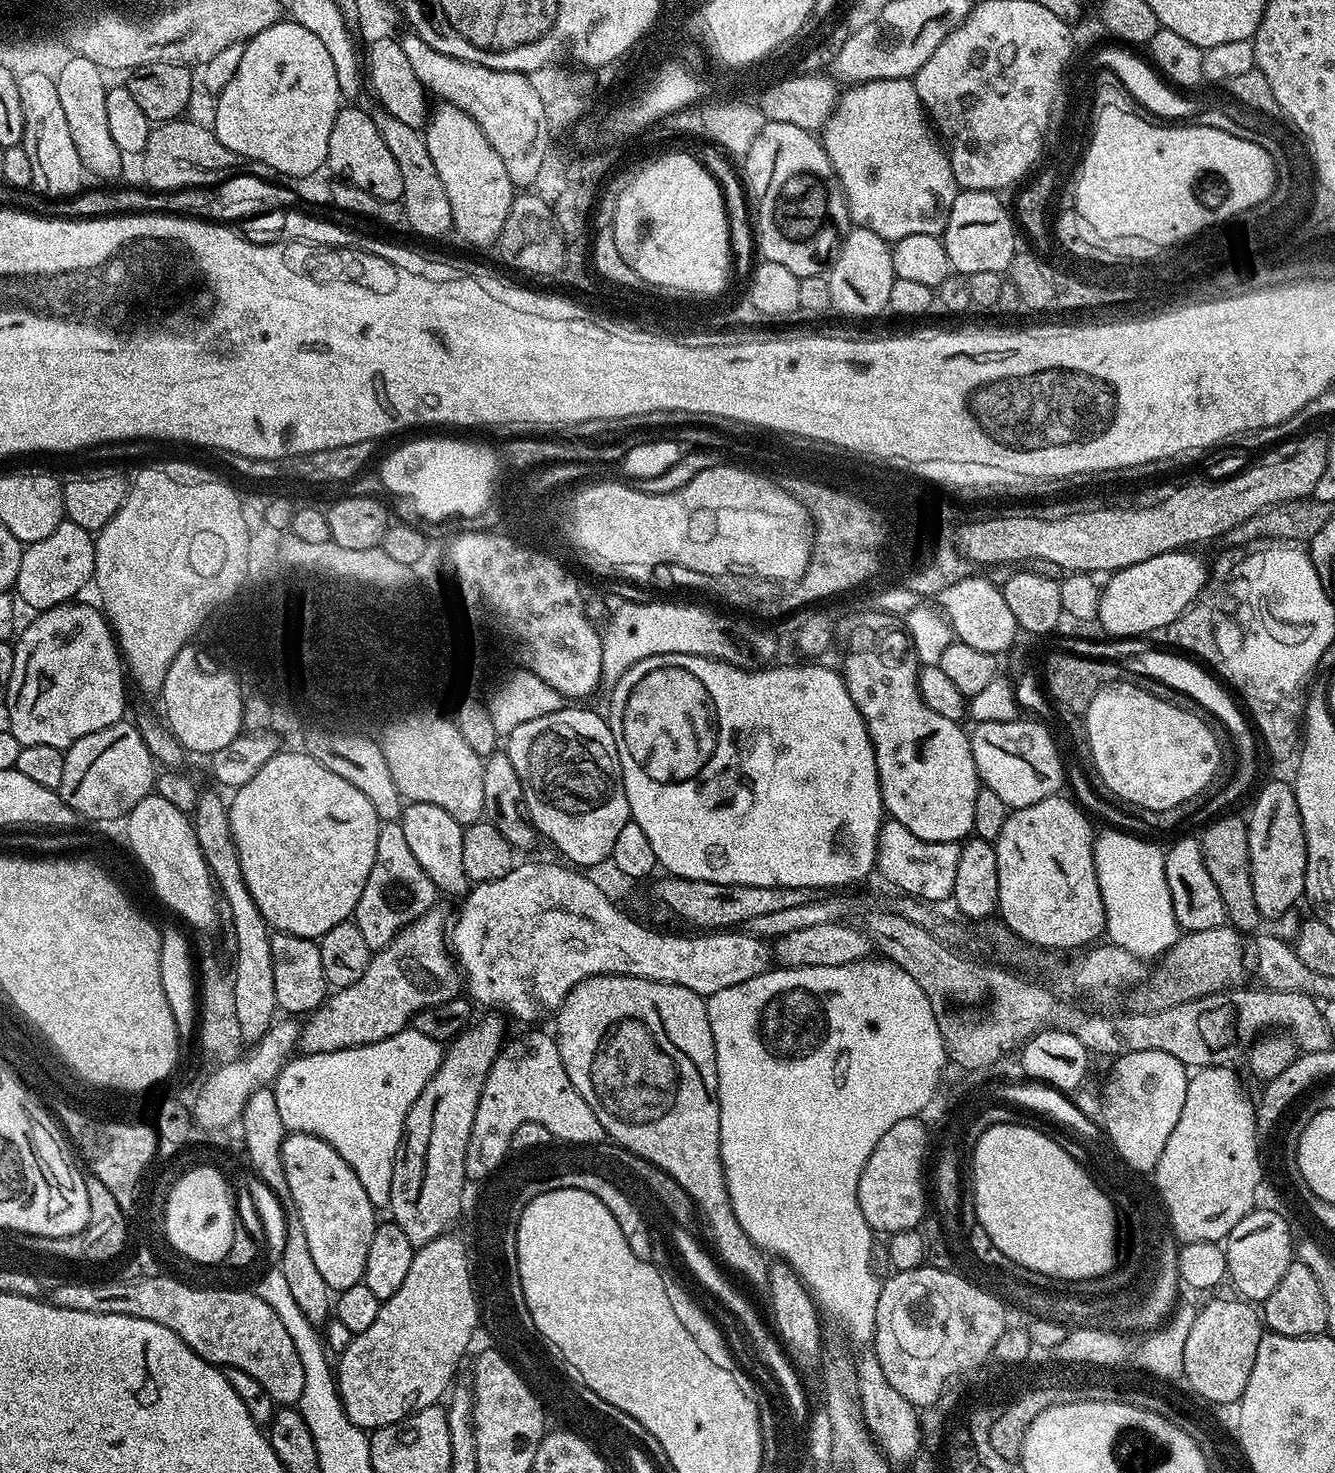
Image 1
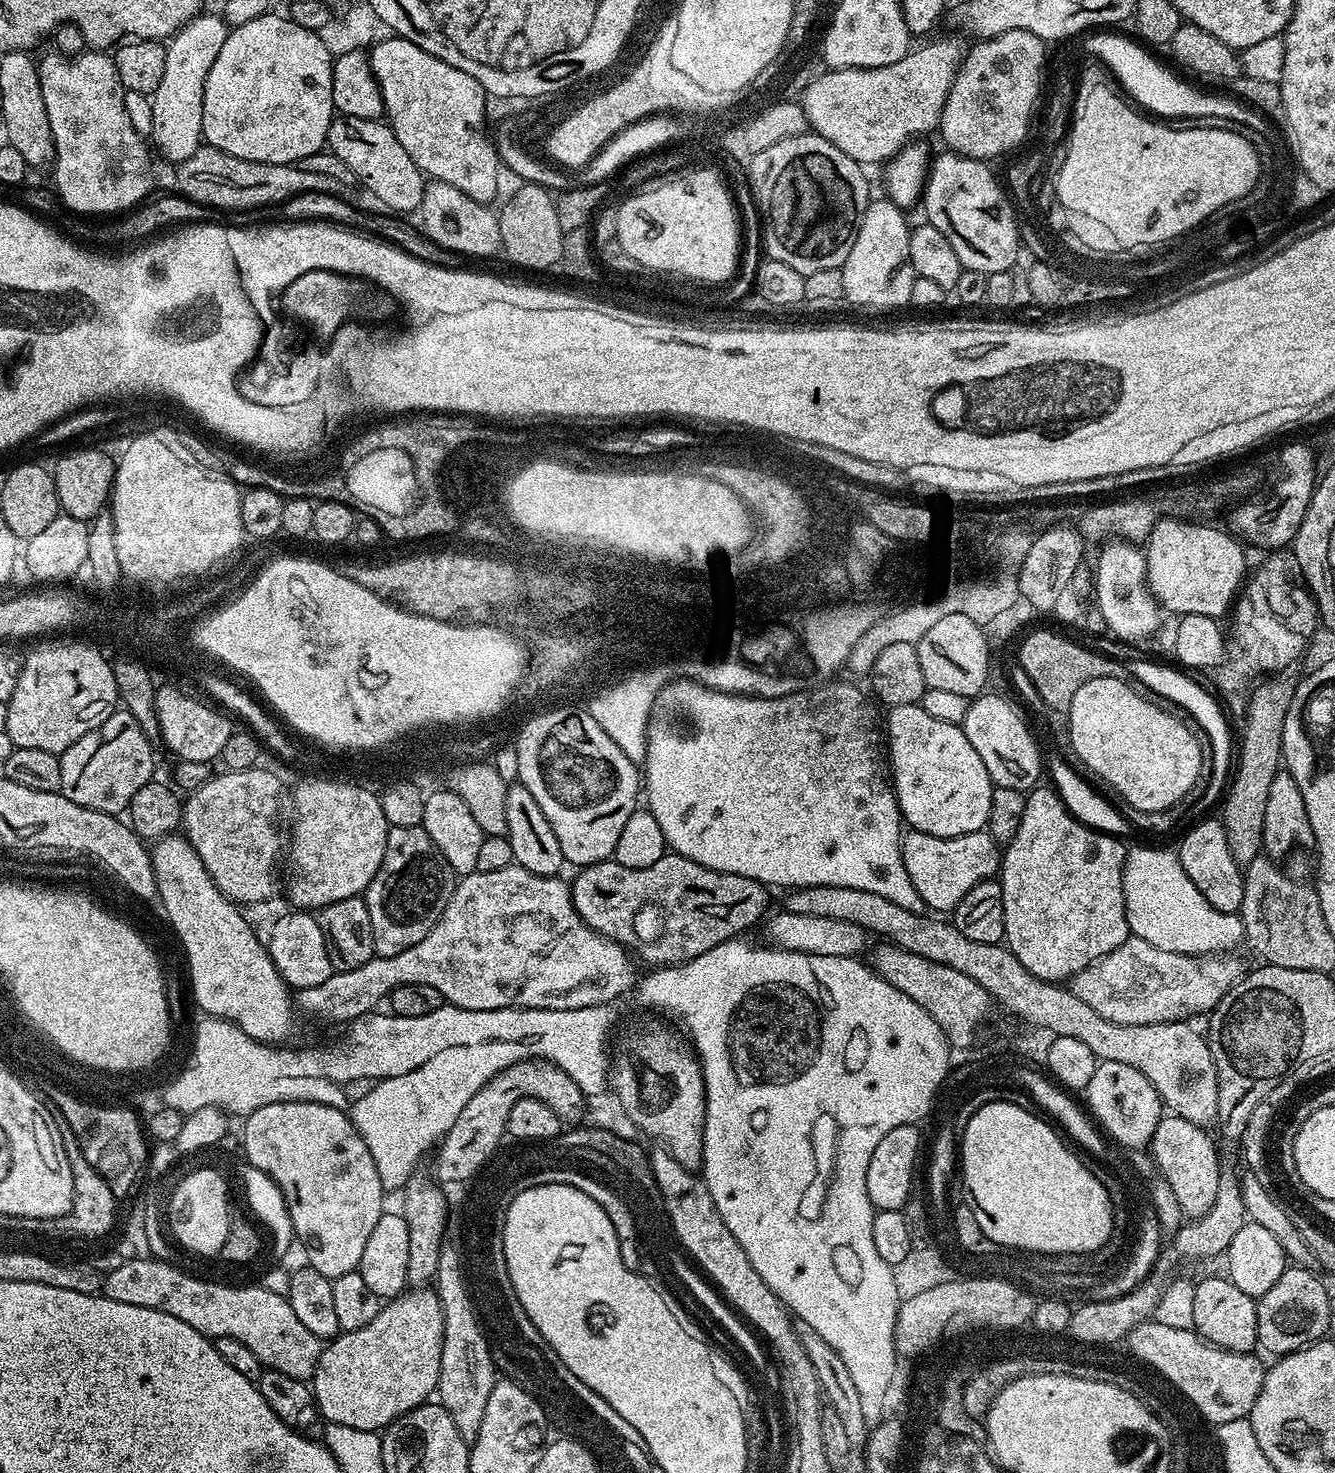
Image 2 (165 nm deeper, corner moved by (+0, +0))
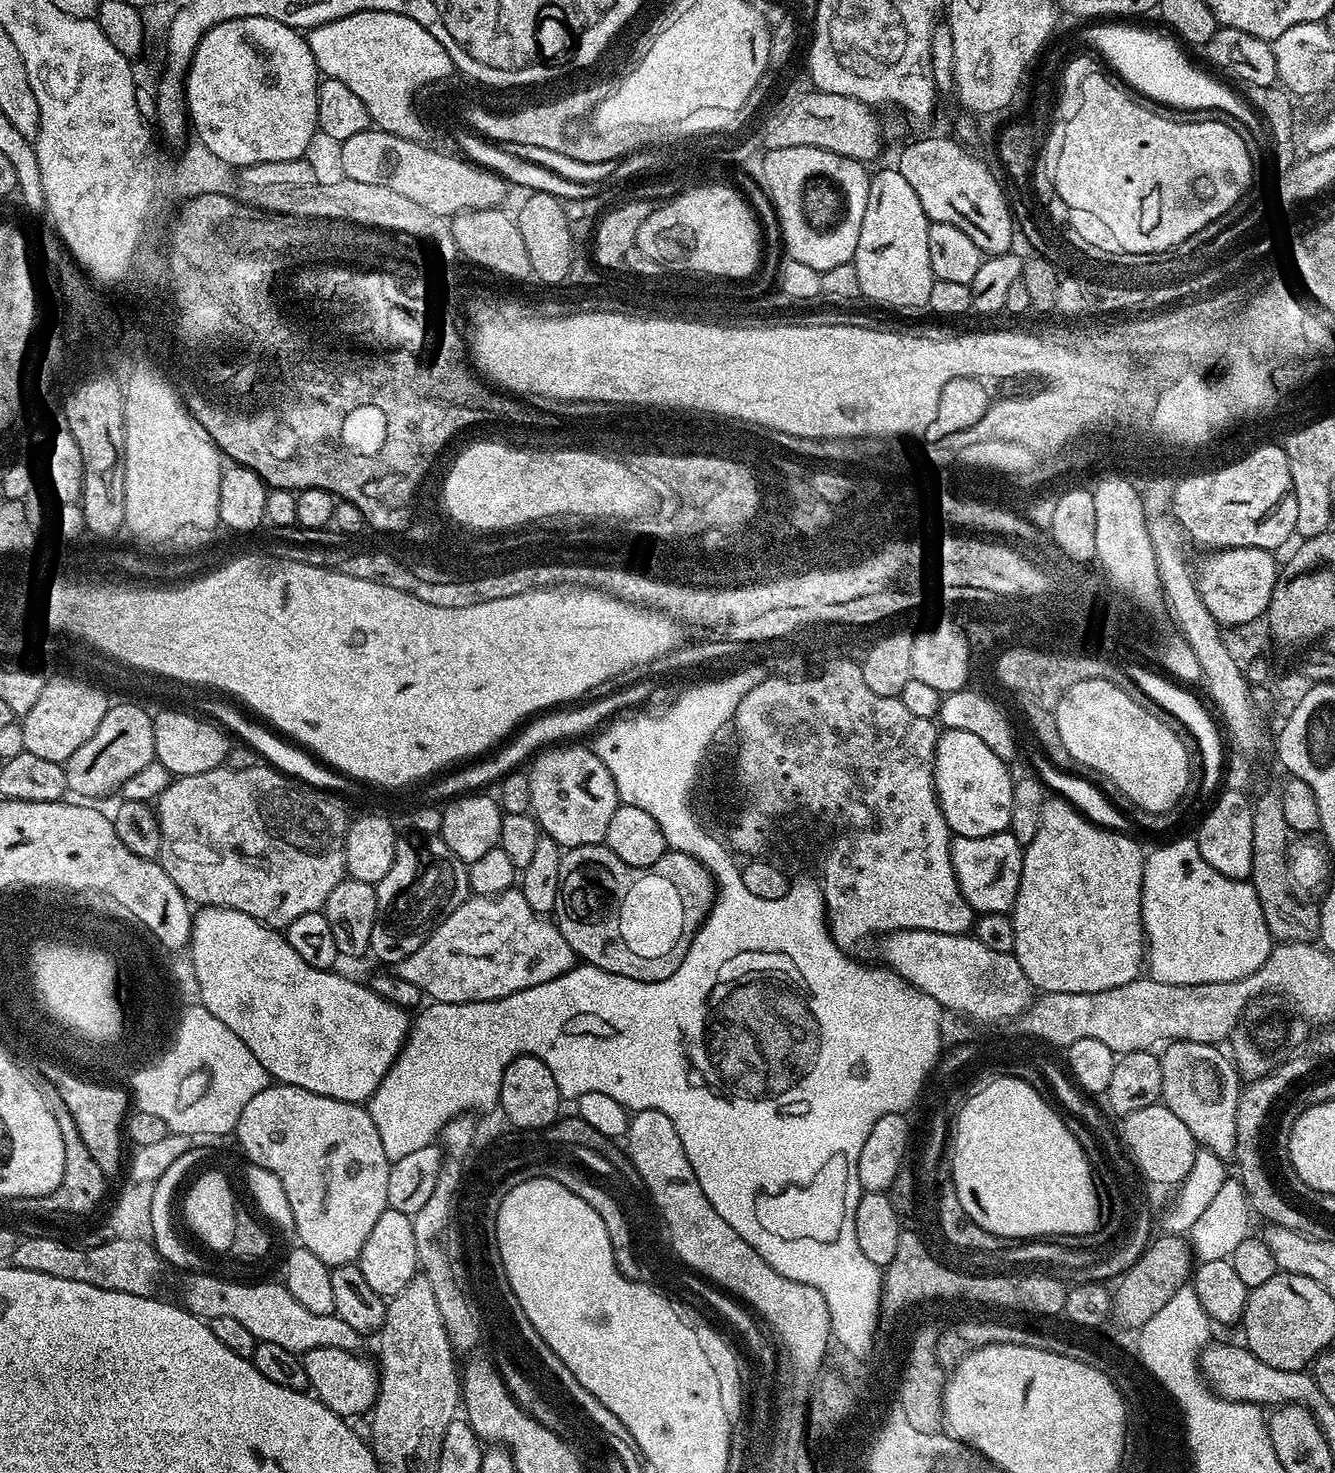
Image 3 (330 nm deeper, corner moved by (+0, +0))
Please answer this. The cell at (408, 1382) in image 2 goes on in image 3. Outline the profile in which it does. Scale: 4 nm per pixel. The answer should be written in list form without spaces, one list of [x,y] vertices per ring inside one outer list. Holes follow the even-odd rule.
[[[315,1348],[303,1353],[304,1369],[308,1388],[316,1399],[321,1400],[334,1414],[345,1418],[371,1413],[376,1403],[378,1368],[364,1357],[364,1354],[338,1350],[337,1348]]]

